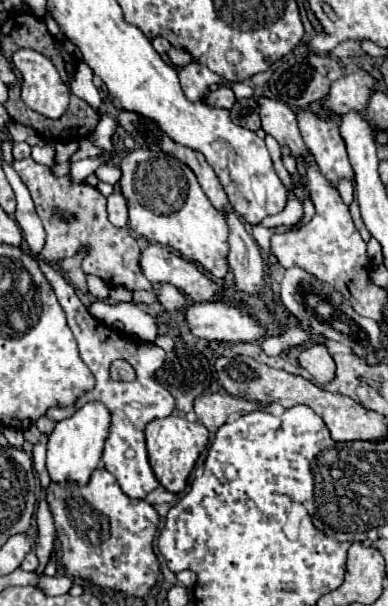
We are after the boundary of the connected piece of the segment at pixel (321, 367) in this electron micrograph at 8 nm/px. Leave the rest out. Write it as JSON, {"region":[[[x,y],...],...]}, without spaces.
{"region":[[[312,346],[300,352],[298,362],[302,368],[306,368],[318,384],[328,384],[334,378],[334,360],[328,354],[326,346]]]}

